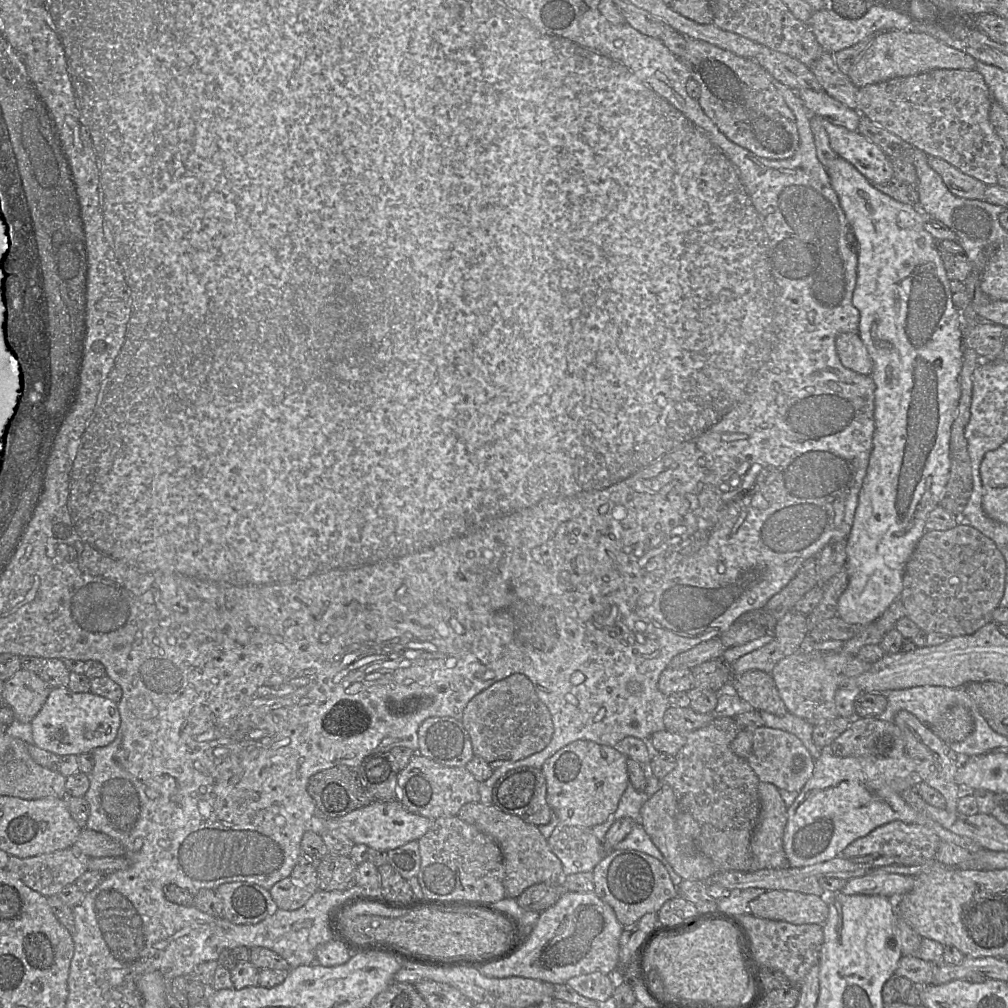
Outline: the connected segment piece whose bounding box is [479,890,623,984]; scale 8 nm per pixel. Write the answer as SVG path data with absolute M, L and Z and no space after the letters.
M563 890L557 902L542 911L534 927L526 929L517 947L504 960L483 966L479 971L488 977L524 977L552 984L565 984L570 978L599 971L609 974L619 968L619 940L623 926L613 909L594 892L571 892Z

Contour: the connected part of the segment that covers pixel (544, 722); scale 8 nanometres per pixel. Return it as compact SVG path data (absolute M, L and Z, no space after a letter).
M512 674L476 695L466 706L461 722L470 737L474 754L483 758L494 770L507 762L515 762L544 750L554 734L549 709L538 697L533 683L523 674Z

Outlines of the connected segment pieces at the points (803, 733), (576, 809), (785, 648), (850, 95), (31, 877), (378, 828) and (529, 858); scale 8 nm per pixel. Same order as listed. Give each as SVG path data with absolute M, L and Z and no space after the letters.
M759 711L759 713L766 727L793 734L803 743L814 760L819 757L821 749L812 740L814 726L811 723L789 712L783 716L776 716L764 711Z
M584 740L572 742L550 757L542 772L547 783L547 802L559 825L593 828L606 822L630 784L627 760L618 747Z
M794 609L789 610L777 622L771 634L773 638L769 643L731 664L732 677L752 670L771 674L780 660L800 650L808 634L808 616Z
M824 51L809 68L824 92L850 109L856 110L859 88L852 83L848 74L839 70L832 53Z
M70 847L30 858L10 856L6 869L16 874L32 890L45 897L50 897L57 896L64 887L73 884L81 875L88 871L88 861L90 858L77 848Z
M373 801L340 818L323 818L312 816L305 824L308 832L321 834L326 830L339 830L354 844L365 844L369 848L389 851L407 842L420 839L432 826L435 820L409 812L402 804L395 801Z
M471 802L462 806L457 816L499 844L504 857L506 897L516 899L525 889L534 884L561 883L563 879L562 863L552 852L547 839L540 833L536 825L526 823L516 815L505 813L495 805L485 805L481 802Z

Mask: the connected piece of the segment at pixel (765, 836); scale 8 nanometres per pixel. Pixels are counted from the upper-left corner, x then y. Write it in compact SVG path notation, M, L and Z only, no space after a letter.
M759 782L758 792L761 810L758 825L751 839L751 871L788 868L790 865L783 848L783 835L787 824L788 809L779 793L779 789L773 784Z

